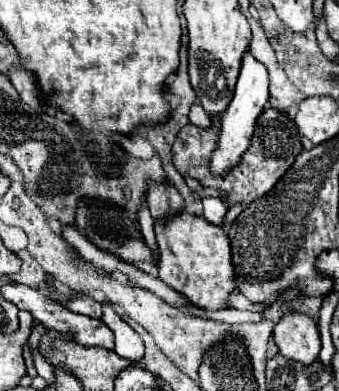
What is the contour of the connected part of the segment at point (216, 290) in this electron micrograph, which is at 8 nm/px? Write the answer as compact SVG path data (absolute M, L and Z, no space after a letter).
M180 212L174 218L164 222L156 222L156 236L160 246L160 280L180 292L190 304L204 310L222 310L228 308L228 298L238 292L236 286L236 270L232 266L232 252L226 232L220 226L206 222L202 216L190 216L188 212Z

